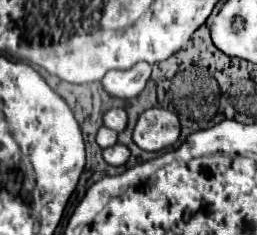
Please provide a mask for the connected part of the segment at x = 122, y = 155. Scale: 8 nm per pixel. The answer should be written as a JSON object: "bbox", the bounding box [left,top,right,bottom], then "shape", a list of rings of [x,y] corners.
{"bbox":[102,143,130,165],"shape":[[[120,143],[106,147],[102,153],[104,153],[104,161],[108,165],[124,165],[130,157],[130,149],[126,145],[120,145]]]}

